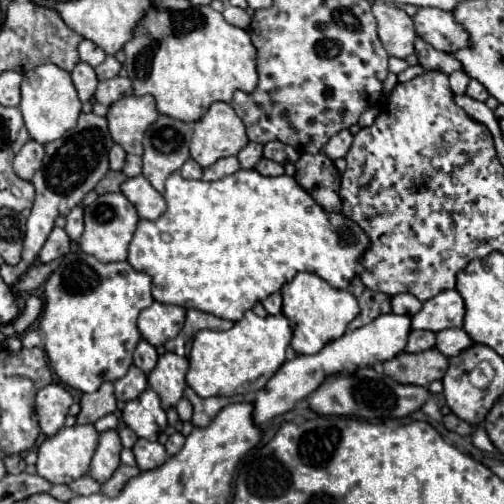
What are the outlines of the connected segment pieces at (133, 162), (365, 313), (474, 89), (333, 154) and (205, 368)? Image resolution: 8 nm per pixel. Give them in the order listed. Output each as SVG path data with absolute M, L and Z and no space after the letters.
M127 155L127 161L125 161L125 167L123 167L123 173L125 173L127 177L137 177L137 175L141 173L141 167L143 167L141 157L137 157L137 155Z
M365 289L363 295L359 297L359 307L361 307L361 313L349 323L349 331L371 323L373 319L377 319L383 313L391 313L391 297L385 293L379 293L379 291Z
M471 79L469 81L469 87L467 87L467 95L469 97L473 97L473 99L477 99L477 101L485 101L487 97L489 97L489 93L487 93L487 89L477 81L477 79Z
M343 129L343 131L339 131L337 135L333 135L333 137L329 139L329 143L325 145L323 153L325 153L329 159L333 159L333 161L339 159L339 157L345 157L347 151L351 149L351 141L353 141L351 131L349 131L349 129Z
M249 311L241 321L237 321L229 331L203 329L195 335L189 353L187 385L199 397L251 397L263 389L269 377L287 359L287 347L293 337L293 325L285 315L259 317Z

